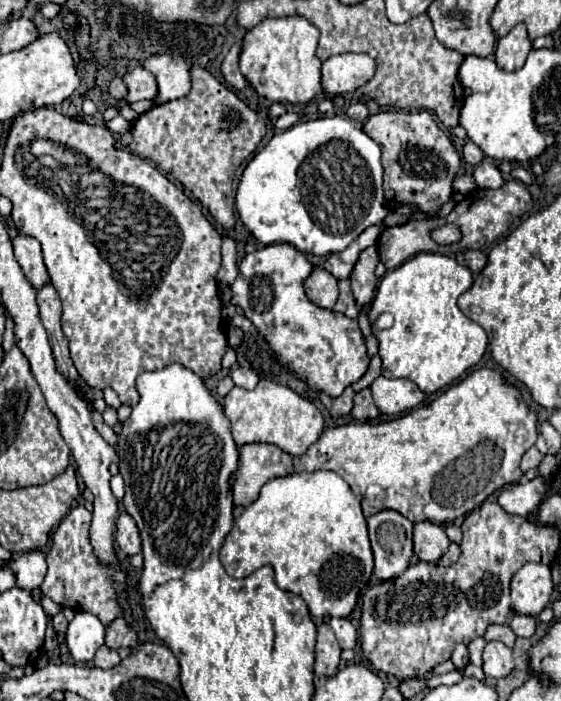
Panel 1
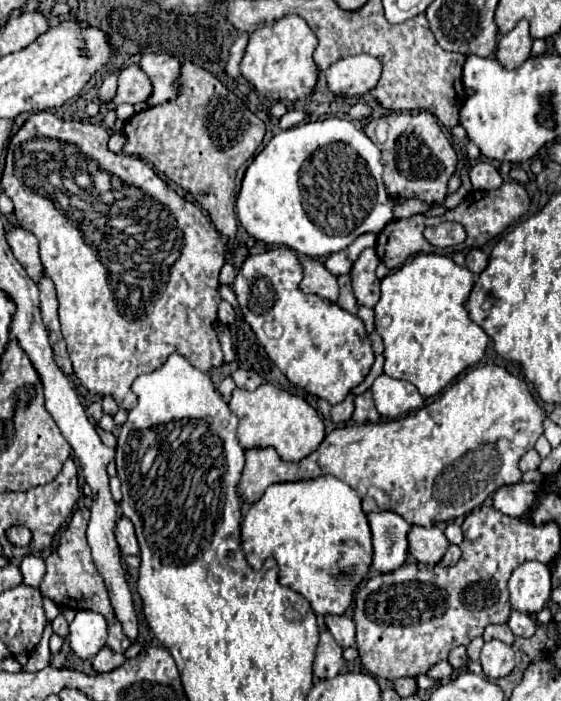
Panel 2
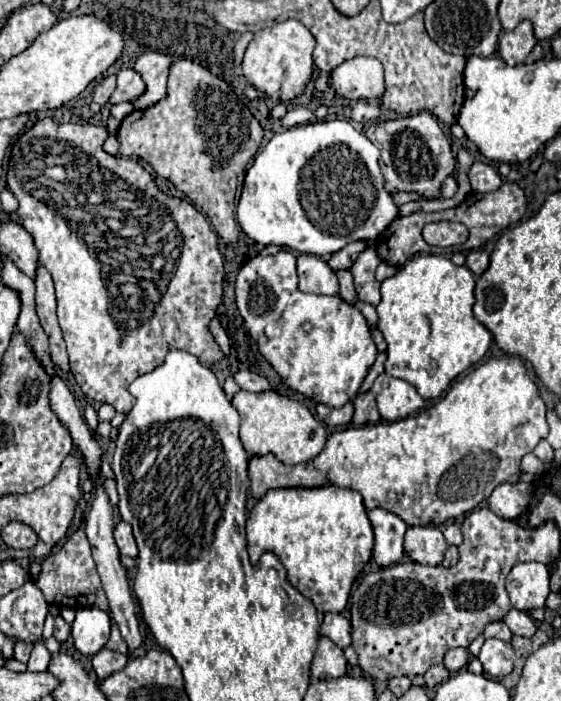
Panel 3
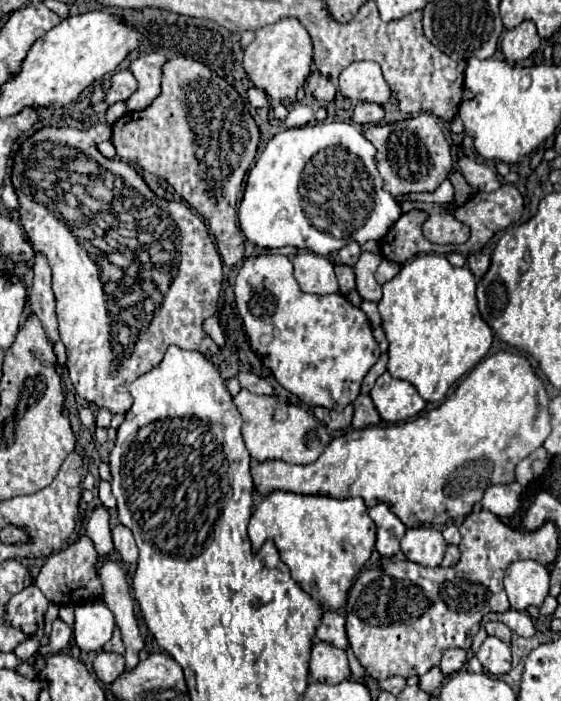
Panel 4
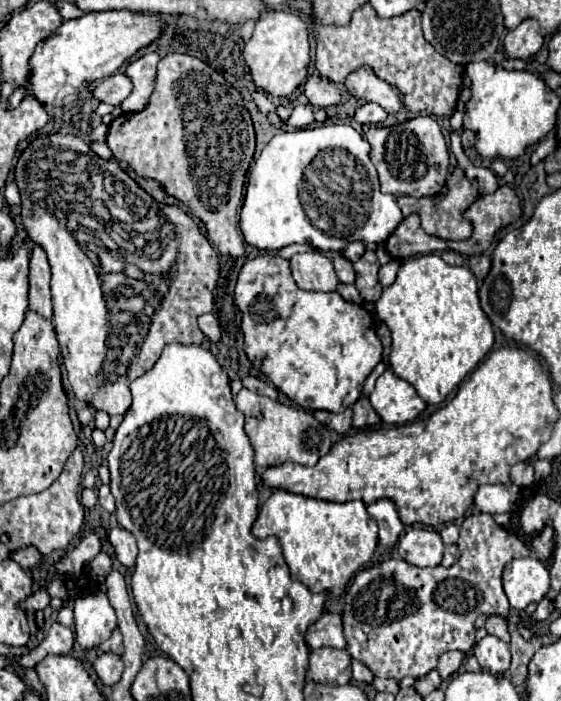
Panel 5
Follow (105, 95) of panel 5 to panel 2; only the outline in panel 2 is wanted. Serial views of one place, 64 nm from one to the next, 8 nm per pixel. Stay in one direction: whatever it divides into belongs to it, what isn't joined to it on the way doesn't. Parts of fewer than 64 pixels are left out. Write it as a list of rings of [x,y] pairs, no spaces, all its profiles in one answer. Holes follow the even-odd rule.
[[[132,64],[118,74],[118,94],[112,102],[114,104],[124,104],[124,102],[136,104],[136,102],[148,100],[150,94],[152,94],[150,78],[138,64]]]

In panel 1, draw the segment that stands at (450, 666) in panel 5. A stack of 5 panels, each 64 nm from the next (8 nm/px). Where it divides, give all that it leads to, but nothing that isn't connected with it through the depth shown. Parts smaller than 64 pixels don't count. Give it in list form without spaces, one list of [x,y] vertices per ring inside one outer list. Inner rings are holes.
[[[458,644],[454,648],[454,654],[452,654],[452,662],[456,664],[458,670],[464,670],[464,666],[468,664],[468,648],[464,644]]]

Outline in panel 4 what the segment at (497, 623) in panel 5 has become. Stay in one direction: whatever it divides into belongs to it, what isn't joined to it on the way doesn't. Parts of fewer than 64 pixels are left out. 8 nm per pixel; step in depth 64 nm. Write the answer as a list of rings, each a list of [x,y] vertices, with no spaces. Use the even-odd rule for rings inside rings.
[[[486,622],[484,628],[486,628],[486,632],[488,632],[490,636],[496,636],[496,638],[504,640],[506,644],[510,644],[512,632],[510,632],[510,628],[508,628],[506,624],[502,624],[502,622]]]

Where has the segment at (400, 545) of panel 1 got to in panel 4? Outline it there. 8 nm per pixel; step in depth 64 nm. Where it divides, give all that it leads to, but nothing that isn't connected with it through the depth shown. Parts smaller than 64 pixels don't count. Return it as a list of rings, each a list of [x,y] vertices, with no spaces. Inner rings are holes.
[[[376,504],[368,510],[368,514],[376,524],[376,552],[384,558],[396,556],[400,552],[400,540],[406,526],[386,504]]]

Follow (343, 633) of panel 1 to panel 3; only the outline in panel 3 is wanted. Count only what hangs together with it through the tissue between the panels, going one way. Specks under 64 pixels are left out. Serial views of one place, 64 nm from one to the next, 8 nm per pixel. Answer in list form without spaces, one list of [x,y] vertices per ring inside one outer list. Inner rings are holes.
[[[326,614],[320,634],[328,636],[334,644],[338,644],[340,648],[348,648],[352,644],[352,636],[350,636],[352,628],[350,628],[350,618],[344,614]]]

